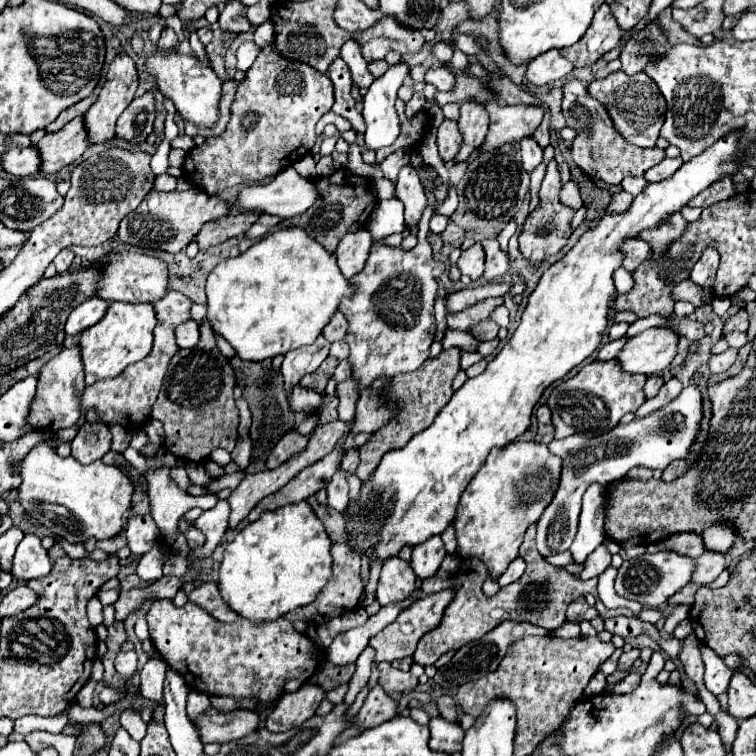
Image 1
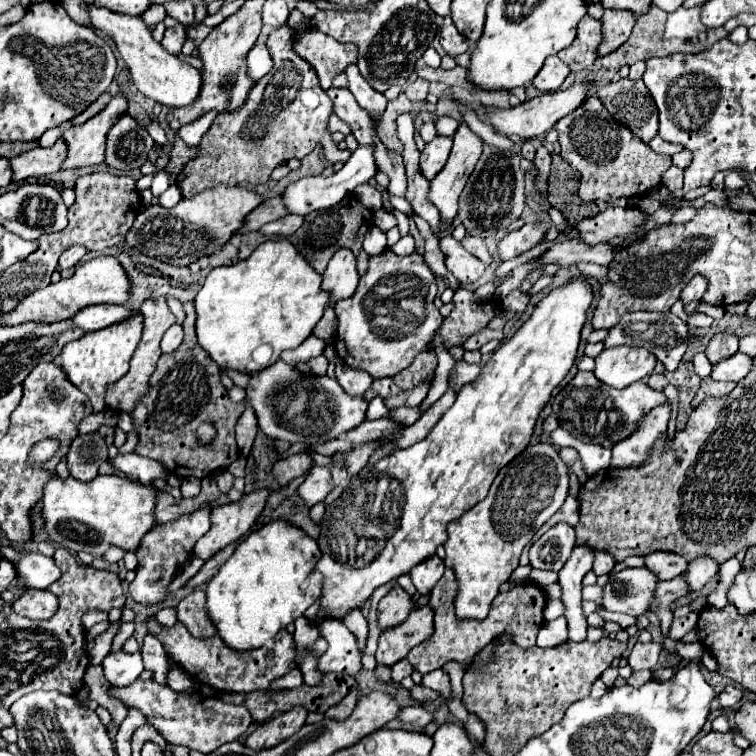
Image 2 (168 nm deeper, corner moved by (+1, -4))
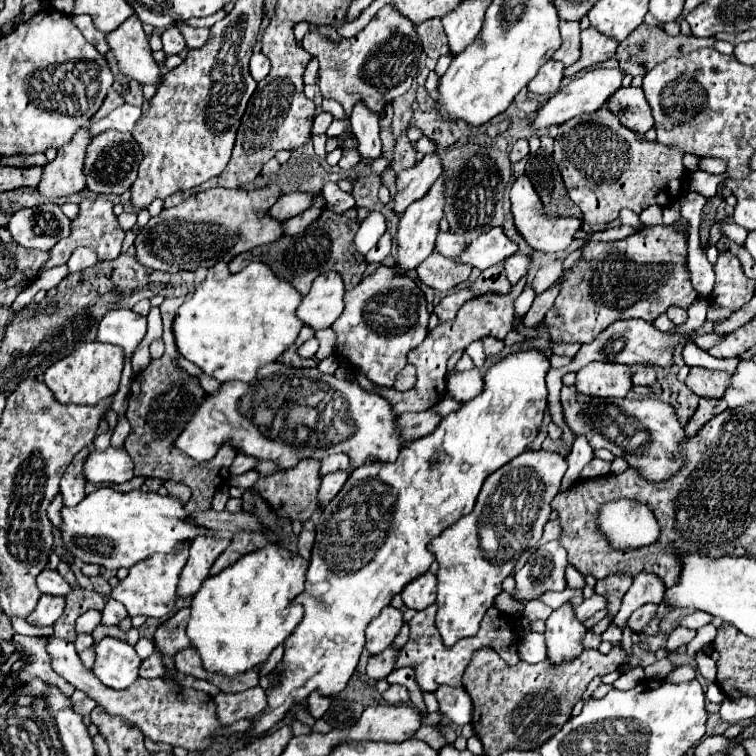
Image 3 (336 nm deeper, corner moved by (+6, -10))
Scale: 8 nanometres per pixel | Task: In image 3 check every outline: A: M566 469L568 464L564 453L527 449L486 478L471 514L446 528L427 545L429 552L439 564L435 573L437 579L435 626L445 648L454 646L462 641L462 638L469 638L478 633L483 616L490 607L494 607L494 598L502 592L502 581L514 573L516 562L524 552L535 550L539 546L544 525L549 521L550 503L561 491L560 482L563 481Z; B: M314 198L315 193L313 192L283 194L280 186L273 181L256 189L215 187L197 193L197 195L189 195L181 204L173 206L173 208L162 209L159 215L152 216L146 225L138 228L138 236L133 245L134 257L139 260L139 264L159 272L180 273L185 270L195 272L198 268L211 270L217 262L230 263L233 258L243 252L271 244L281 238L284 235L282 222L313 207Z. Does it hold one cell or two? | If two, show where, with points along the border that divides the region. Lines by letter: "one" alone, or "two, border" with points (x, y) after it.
A: one
B: two, border (283, 195), (269, 209), (269, 212), (281, 222)

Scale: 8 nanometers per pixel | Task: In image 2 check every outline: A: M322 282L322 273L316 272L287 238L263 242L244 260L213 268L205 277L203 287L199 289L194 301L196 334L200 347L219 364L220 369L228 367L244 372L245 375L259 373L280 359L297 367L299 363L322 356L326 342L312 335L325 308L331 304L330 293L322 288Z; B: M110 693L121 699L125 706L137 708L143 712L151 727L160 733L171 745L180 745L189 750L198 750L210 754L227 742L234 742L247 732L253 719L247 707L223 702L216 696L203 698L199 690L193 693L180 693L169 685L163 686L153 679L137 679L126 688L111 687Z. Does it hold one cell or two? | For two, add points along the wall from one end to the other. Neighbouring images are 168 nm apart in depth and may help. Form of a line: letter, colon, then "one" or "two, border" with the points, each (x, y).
A: two, border (311, 335), (297, 347), (286, 349), (280, 355), (280, 358)
B: one

